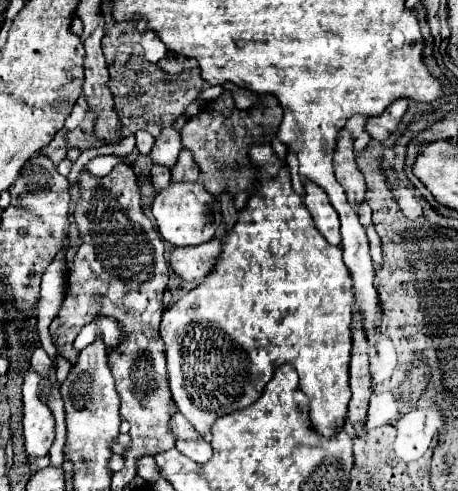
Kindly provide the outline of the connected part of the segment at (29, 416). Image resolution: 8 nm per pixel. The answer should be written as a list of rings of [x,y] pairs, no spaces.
[[[35,370],[25,374],[23,382],[23,436],[25,450],[31,458],[47,456],[55,440],[55,418],[53,412],[37,400],[39,376]]]

